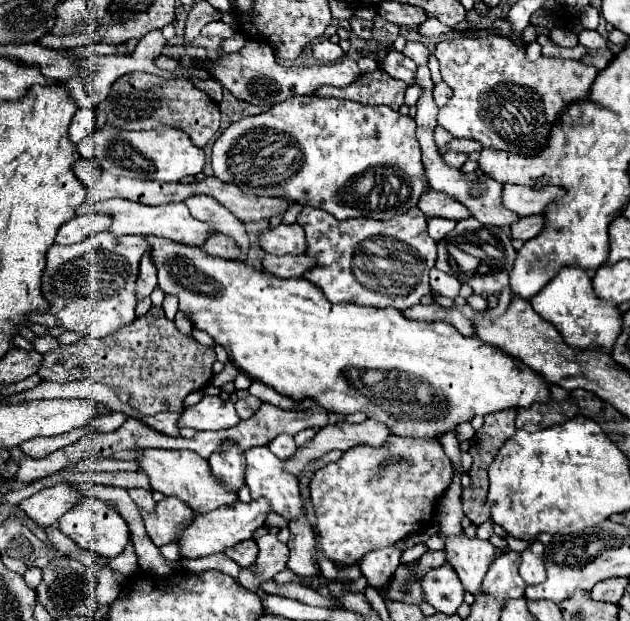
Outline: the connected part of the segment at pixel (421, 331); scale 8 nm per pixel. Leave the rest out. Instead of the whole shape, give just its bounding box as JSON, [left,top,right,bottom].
[147,236,551,438]

